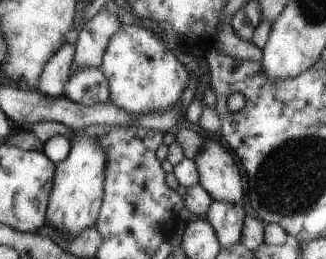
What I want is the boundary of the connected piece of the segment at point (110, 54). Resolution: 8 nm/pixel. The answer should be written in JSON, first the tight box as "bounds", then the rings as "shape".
{"bounds":[99,24,189,115],"shape":[[[135,24],[119,25],[107,42],[99,69],[107,79],[109,103],[129,115],[145,115],[175,105],[189,81],[189,72],[167,49],[163,39],[155,37],[150,29]]]}

